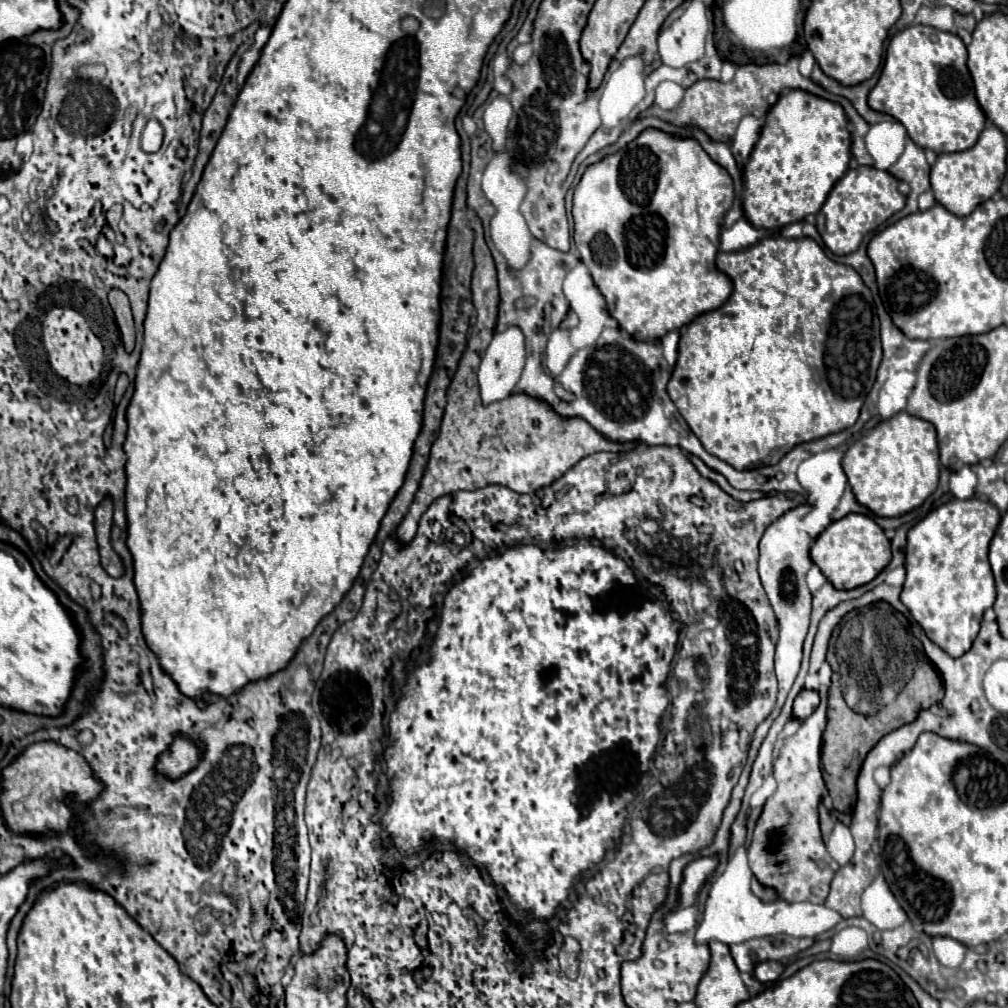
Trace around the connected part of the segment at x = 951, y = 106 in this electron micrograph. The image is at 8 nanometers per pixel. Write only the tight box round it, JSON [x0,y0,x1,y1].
[868,25,986,155]

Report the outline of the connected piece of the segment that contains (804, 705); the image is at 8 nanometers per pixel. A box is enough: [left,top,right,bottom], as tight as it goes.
[794,689,820,719]

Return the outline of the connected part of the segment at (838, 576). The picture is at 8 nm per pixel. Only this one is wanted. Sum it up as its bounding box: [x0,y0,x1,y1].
[810,513,892,589]

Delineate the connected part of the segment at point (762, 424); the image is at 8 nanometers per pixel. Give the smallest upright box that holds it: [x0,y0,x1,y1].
[668,237,882,471]

